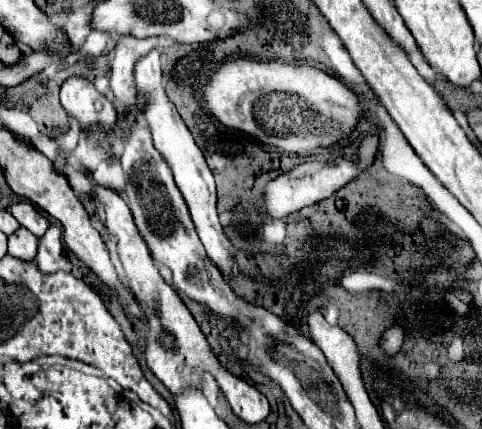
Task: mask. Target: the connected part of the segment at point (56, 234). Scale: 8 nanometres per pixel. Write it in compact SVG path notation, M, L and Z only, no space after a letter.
M52 225L46 235L40 239L38 245L38 255L36 255L36 265L42 273L52 275L56 271L70 271L72 265L66 257L64 245L62 245L62 233L56 225Z

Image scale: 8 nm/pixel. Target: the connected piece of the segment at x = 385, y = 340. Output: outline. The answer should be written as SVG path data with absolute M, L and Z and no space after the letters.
M390 327L390 329L382 335L382 347L384 347L384 351L386 351L388 355L394 355L394 353L400 349L402 341L404 341L404 333L402 333L400 327Z

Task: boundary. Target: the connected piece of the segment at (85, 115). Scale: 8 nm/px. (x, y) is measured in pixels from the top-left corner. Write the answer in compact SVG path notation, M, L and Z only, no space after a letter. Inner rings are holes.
M68 77L62 83L60 103L82 127L84 123L100 123L100 119L104 119L104 123L114 123L118 115L108 97L96 91L94 83L86 77Z

